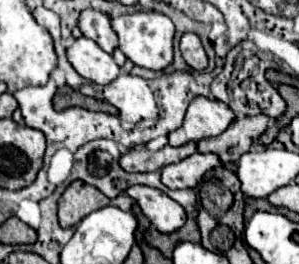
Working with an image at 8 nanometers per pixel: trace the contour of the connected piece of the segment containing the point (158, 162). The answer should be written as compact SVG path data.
M188 142L186 146L178 146L178 148L166 144L160 150L148 150L146 146L138 146L120 156L120 166L126 172L154 172L168 164L180 162L182 158L194 152L196 152L196 142Z

